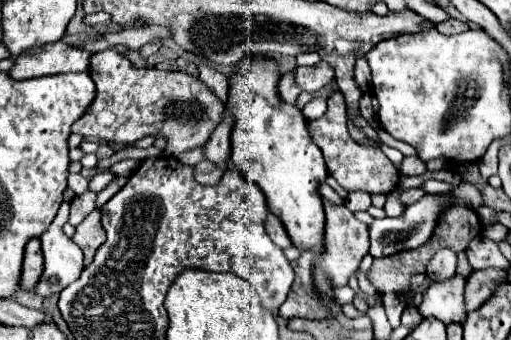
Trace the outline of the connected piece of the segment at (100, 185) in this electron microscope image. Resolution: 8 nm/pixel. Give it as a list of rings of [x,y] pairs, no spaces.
[[[109,171],[98,172],[89,182],[89,190],[99,192],[105,188],[105,185],[113,179],[113,175]]]

